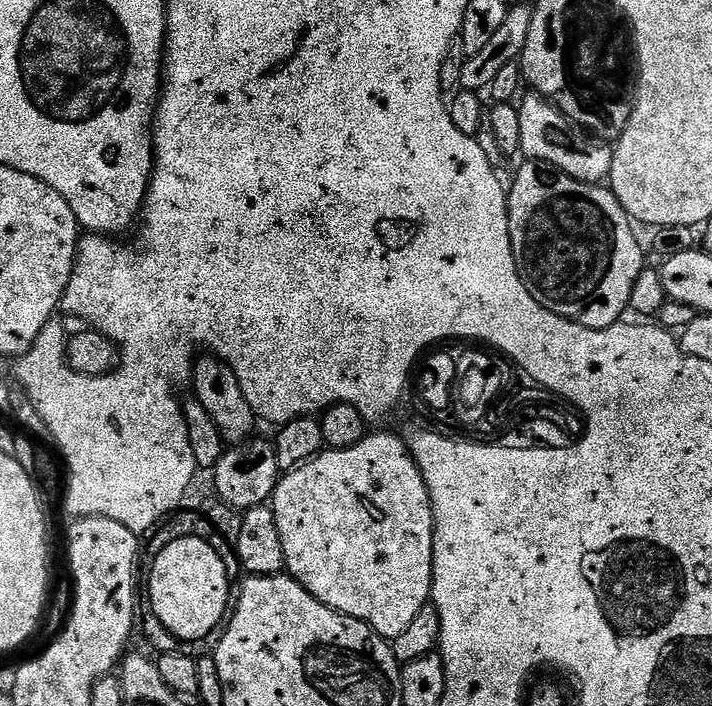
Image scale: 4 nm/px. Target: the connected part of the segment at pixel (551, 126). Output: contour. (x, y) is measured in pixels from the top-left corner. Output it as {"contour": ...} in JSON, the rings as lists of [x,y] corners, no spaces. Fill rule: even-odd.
{"contour":[[[526,96],[518,104],[518,119],[522,130],[520,152],[527,159],[551,164],[557,172],[572,180],[583,184],[603,185],[612,174],[612,148],[599,144],[596,138],[570,118],[566,118],[566,114],[562,114],[543,96]]]}

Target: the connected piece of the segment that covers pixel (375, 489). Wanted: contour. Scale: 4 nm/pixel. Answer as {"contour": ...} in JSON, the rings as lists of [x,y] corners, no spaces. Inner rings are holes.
{"contour":[[[388,432],[365,434],[358,443],[349,448],[334,448],[321,451],[320,455],[301,464],[299,468],[285,471],[276,482],[276,488],[270,497],[270,507],[278,522],[278,534],[282,534],[282,550],[286,550],[284,567],[287,575],[297,580],[319,604],[333,608],[343,616],[352,616],[366,622],[375,632],[391,642],[418,618],[418,610],[429,603],[432,594],[432,503],[426,490],[426,482],[412,461],[407,443]]]}

